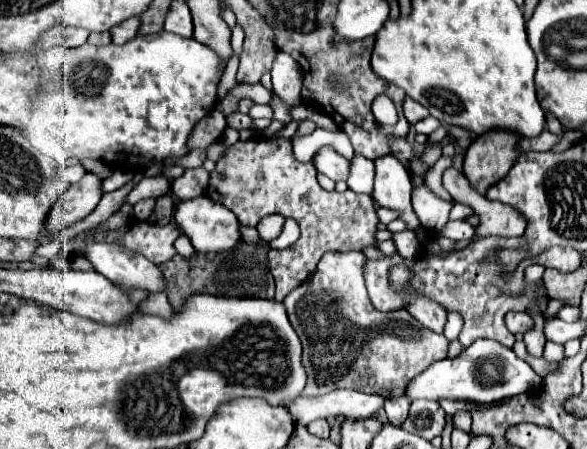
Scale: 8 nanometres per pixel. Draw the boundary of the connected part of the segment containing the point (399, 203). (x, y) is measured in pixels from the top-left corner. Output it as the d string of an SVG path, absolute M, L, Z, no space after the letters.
M382 156L376 160L376 180L374 180L374 198L384 208L398 210L402 220L408 222L410 230L414 230L420 220L412 210L410 202L412 184L408 180L408 170L396 156Z

